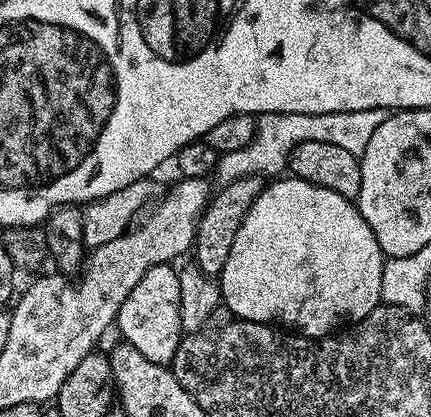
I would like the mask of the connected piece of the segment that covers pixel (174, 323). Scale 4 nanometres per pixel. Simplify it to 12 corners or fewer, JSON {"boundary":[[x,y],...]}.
{"boundary":[[155,265],[114,322],[150,363],[180,346],[180,274]]}

